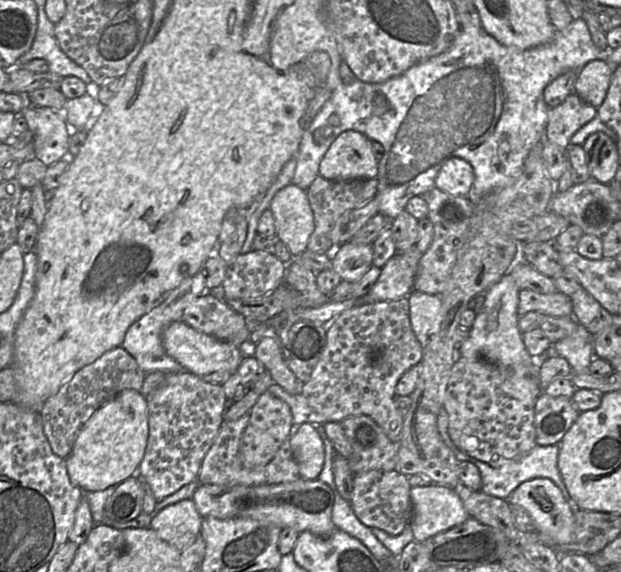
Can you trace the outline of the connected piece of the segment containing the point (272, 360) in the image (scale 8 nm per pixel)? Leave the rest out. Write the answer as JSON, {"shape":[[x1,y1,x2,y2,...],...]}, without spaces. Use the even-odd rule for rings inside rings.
{"shape":[[276,337,262,338,255,348,254,356,262,363,265,370,271,375,274,384,279,385,290,394,300,394,301,384,294,373,287,366]]}

